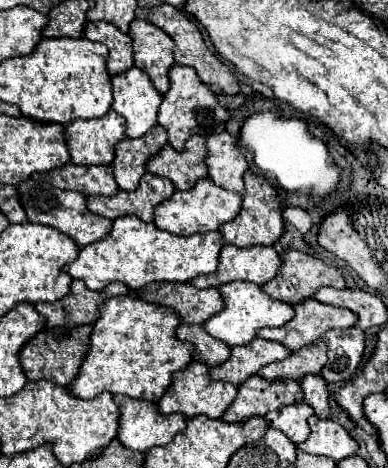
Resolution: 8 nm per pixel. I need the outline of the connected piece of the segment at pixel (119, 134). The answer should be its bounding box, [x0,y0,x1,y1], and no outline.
[64,110,126,166]

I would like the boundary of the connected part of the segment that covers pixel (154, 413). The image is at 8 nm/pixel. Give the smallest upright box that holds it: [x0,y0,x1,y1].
[114,394,186,452]

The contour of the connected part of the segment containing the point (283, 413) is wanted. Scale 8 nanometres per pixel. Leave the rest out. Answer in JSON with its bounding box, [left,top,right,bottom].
[264,404,312,444]

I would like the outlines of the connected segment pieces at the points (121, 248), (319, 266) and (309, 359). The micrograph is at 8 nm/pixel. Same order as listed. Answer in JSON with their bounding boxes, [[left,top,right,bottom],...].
[[64,216,224,290],[262,250,346,304],[258,340,326,380]]

